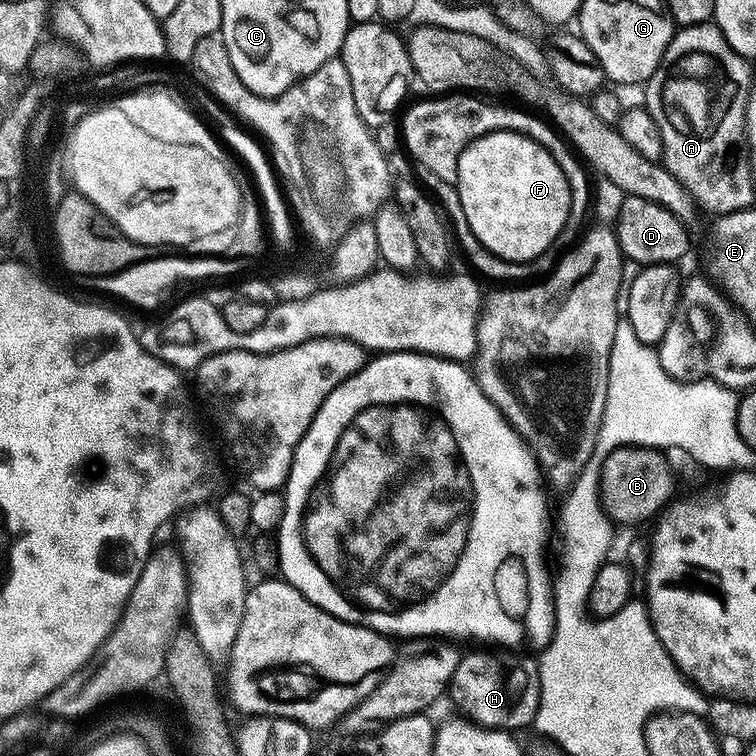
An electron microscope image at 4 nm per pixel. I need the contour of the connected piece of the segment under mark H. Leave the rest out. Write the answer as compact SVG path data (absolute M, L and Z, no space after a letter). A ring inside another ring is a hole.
M484 650L488 652L467 652L461 655L458 666L452 675L450 697L460 708L465 708L467 715L479 727L497 730L517 730L533 723L540 705L540 665L535 659L523 660L520 656L512 656L508 650Z

